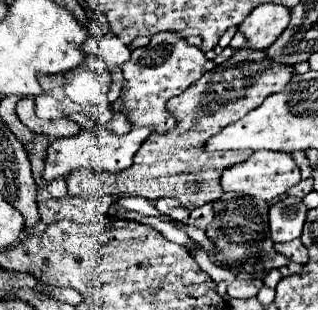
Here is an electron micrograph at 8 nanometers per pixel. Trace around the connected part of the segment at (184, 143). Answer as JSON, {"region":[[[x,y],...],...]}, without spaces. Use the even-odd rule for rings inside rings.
{"region":[[[267,49],[235,51],[225,63],[203,73],[203,77],[195,85],[185,89],[185,93],[169,99],[167,107],[177,117],[175,129],[163,135],[151,133],[135,153],[131,169],[125,169],[123,173],[89,173],[87,169],[75,171],[67,177],[69,195],[79,197],[141,195],[145,199],[175,197],[187,209],[195,209],[205,203],[221,199],[223,189],[219,177],[187,177],[187,173],[195,173],[205,167],[217,165],[209,161],[195,161],[195,157],[189,161],[189,153],[199,155],[199,151],[205,149],[205,143],[211,135],[219,133],[229,123],[241,119],[245,113],[259,107],[269,95],[283,91],[285,85],[295,75],[297,75],[295,67],[275,65],[267,57]]]}

